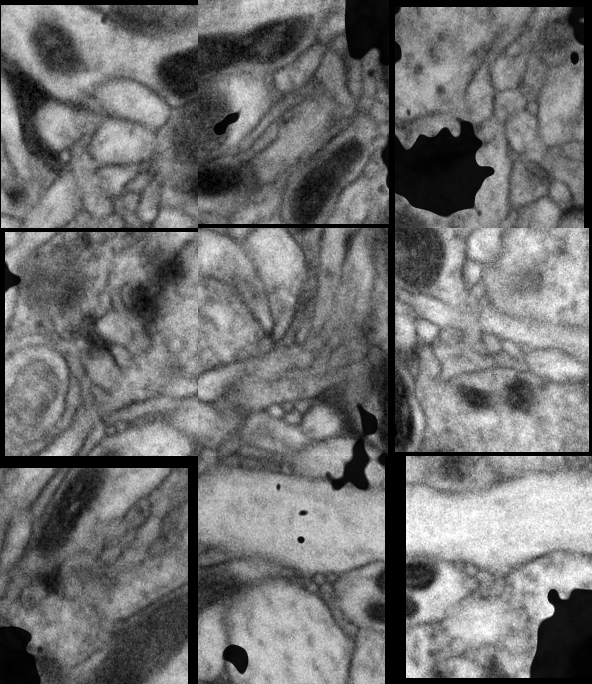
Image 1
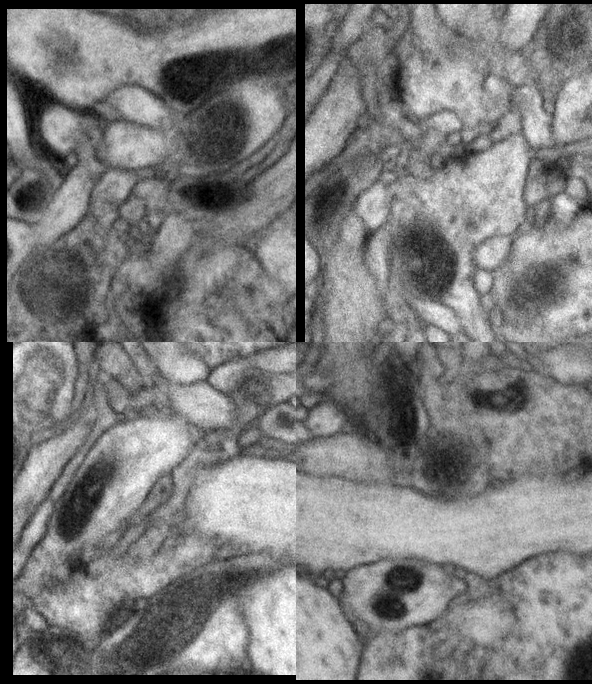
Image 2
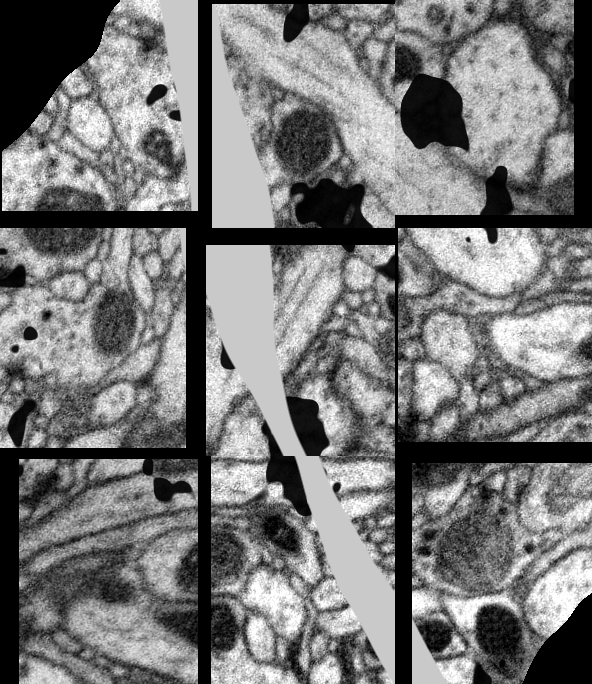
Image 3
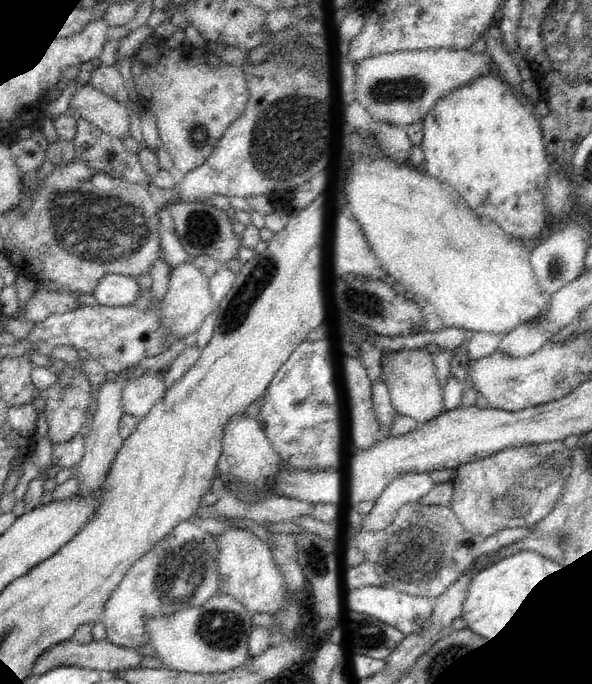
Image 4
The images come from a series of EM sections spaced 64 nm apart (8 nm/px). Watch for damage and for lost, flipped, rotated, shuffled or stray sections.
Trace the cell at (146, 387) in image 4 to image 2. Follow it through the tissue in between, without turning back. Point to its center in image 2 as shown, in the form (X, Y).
(372, 205)

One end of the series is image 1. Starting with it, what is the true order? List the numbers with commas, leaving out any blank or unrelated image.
1, 2, 3, 4

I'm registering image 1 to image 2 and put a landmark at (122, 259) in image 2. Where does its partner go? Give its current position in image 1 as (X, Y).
(119, 254)

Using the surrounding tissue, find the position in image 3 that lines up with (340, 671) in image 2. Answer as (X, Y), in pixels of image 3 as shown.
(487, 43)

